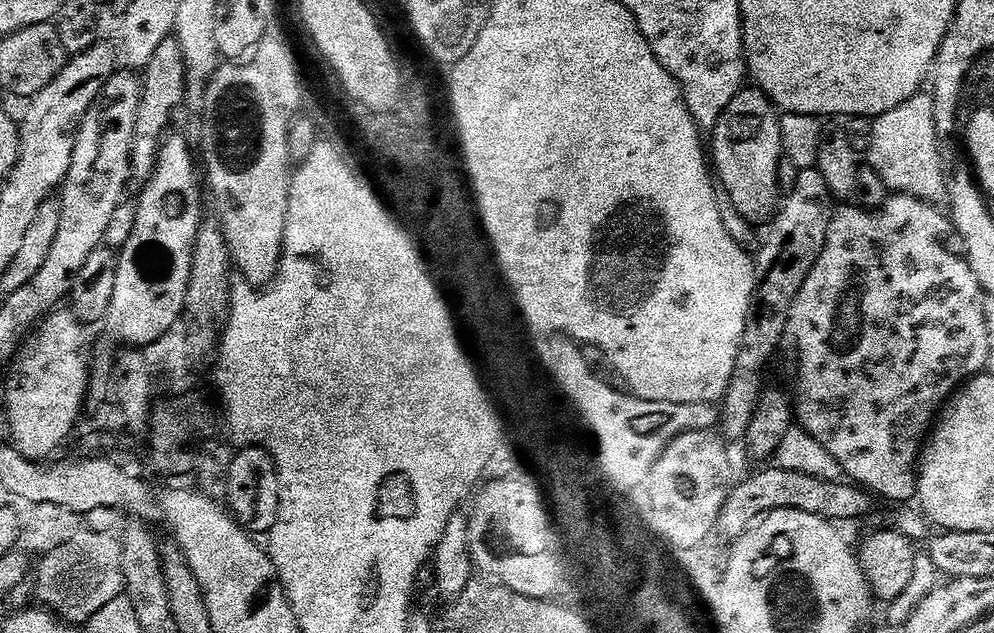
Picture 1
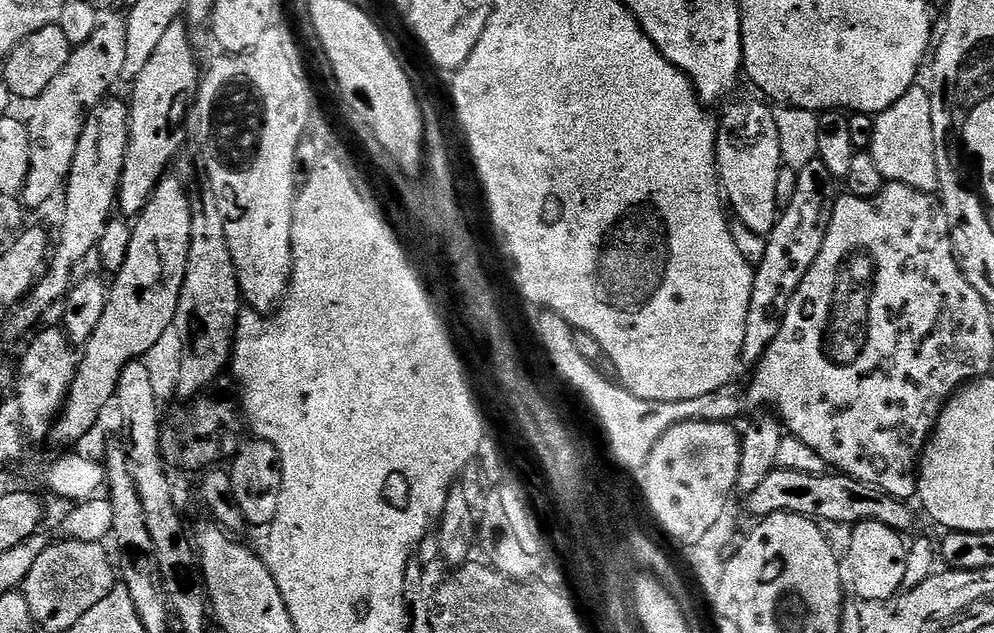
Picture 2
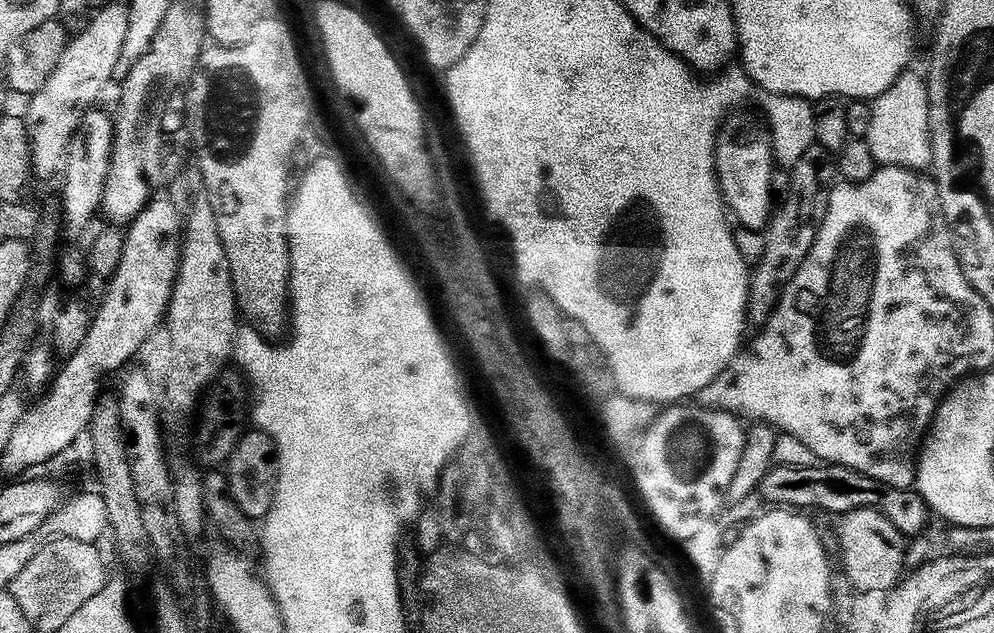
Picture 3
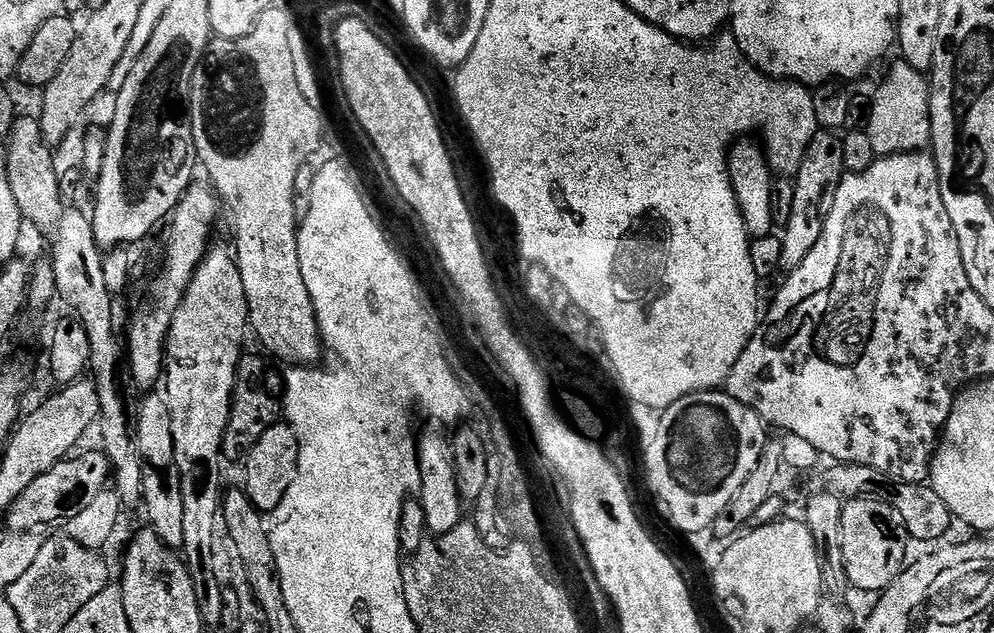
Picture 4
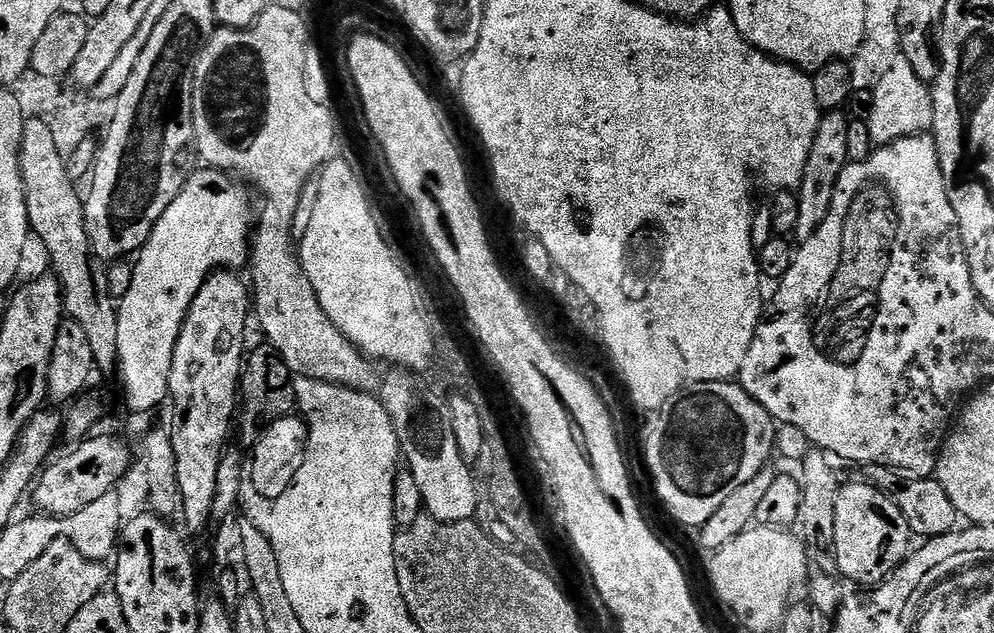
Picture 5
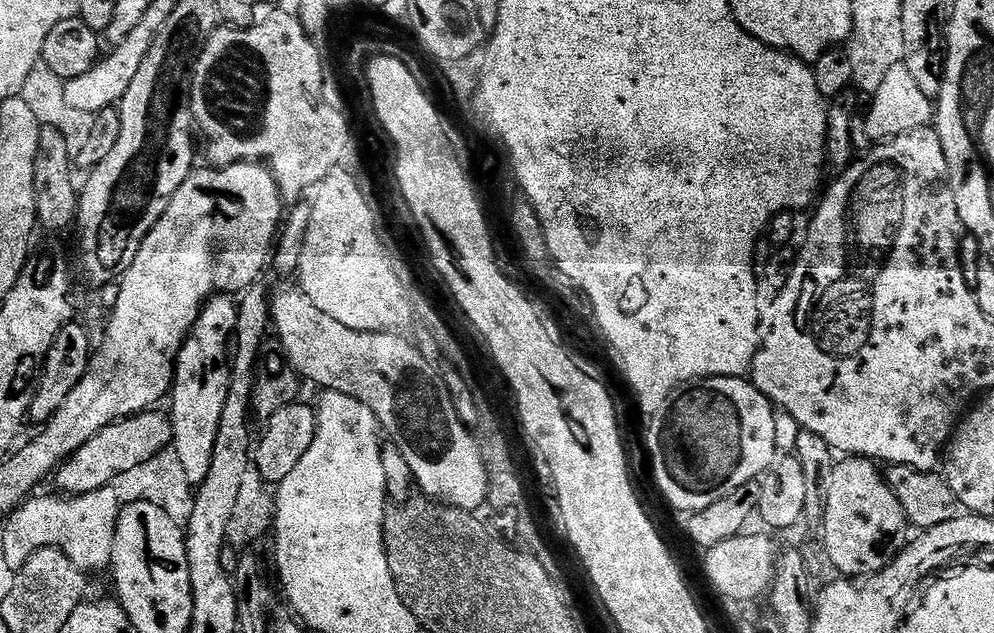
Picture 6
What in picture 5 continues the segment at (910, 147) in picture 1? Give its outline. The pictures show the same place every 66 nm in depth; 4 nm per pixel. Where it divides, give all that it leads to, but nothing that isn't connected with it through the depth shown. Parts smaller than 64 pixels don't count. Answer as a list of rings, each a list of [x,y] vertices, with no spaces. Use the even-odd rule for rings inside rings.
[[[900,55],[891,64],[884,79],[872,91],[870,99],[872,99],[872,108],[866,121],[873,145],[885,146],[908,136],[921,135],[935,125],[936,104],[931,96],[931,89],[929,85],[917,78],[913,67],[904,55]]]

